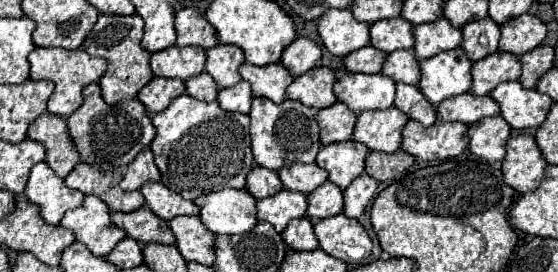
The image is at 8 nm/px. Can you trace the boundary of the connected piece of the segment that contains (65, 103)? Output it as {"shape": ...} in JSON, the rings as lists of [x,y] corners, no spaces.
{"shape":[[[35,48],[29,56],[27,62],[31,66],[29,78],[31,80],[51,80],[55,84],[55,90],[47,102],[47,112],[57,114],[67,118],[81,106],[81,90],[83,86],[91,82],[99,82],[101,74],[105,72],[105,60],[103,58],[93,58],[85,54],[83,48],[77,50],[65,50],[65,48]]]}

